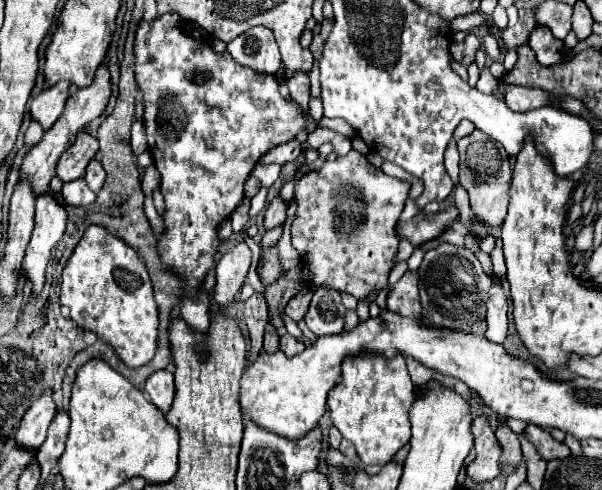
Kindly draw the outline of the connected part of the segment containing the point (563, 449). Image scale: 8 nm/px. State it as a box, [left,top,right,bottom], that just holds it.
[524,424,570,460]

